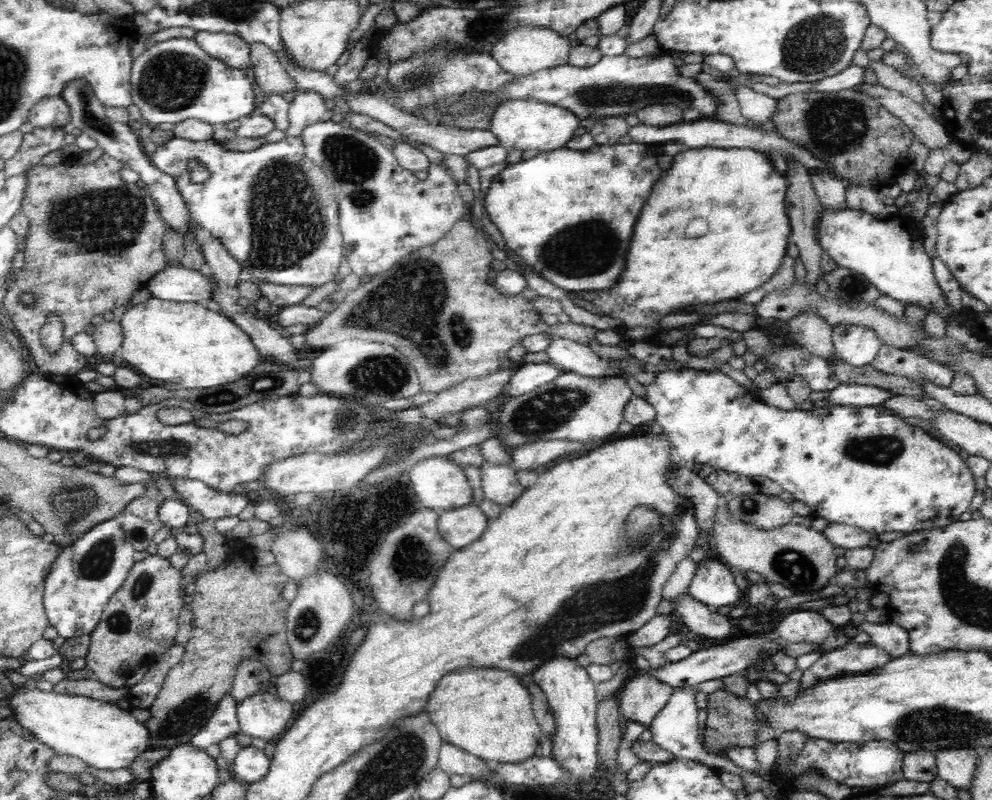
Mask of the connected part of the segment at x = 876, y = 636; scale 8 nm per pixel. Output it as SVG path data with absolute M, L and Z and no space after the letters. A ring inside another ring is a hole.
M861 611L853 613L851 620L860 627L860 632L866 632L870 636L870 644L886 649L890 656L900 657L908 653L910 636L896 623L870 623L865 619L865 612Z

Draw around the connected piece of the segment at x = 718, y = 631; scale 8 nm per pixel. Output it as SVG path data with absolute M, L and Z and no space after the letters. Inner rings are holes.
M682 593L673 599L673 614L682 618L689 630L705 639L730 642L730 617L722 615L701 601L694 600L689 593Z

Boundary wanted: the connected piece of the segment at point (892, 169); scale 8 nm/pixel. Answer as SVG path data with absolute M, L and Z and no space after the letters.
M850 88L846 90L839 91L810 91L810 92L798 92L793 94L788 94L783 98L776 100L775 111L771 118L772 123L774 123L774 128L778 131L782 137L791 140L792 142L798 143L803 146L808 152L812 152L812 155L817 156L818 159L828 163L832 172L835 172L837 176L841 176L843 180L853 180L856 185L864 185L867 187L881 188L883 186L890 186L890 184L896 183L896 179L901 174L906 174L908 168L911 168L912 162L910 162L908 148L912 142L916 140L911 128L906 126L897 116L894 116L888 109L882 106L876 99L869 95L869 93L861 92L858 89Z

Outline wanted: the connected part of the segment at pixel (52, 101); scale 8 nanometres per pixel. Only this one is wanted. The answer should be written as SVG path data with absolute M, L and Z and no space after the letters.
M61 95L43 98L29 114L29 122L34 128L64 127L70 119L70 107Z

